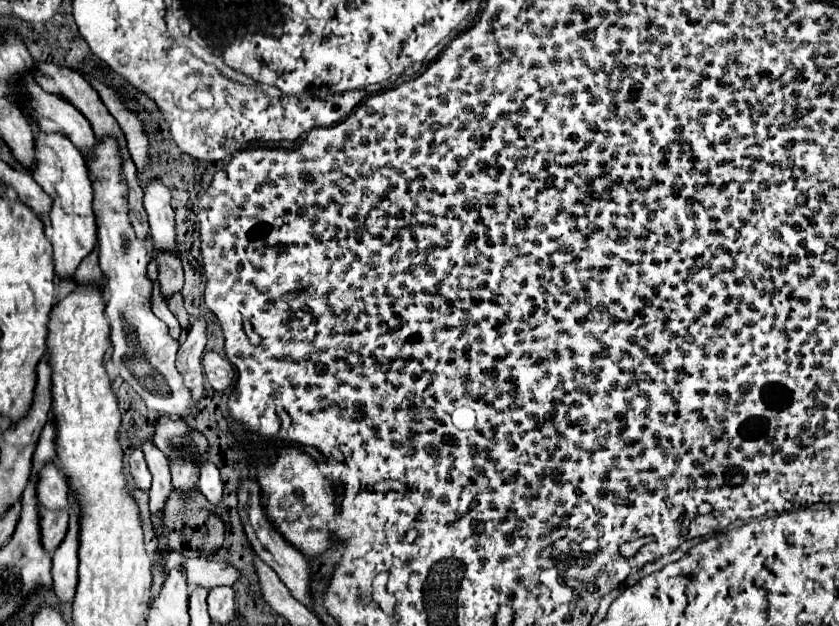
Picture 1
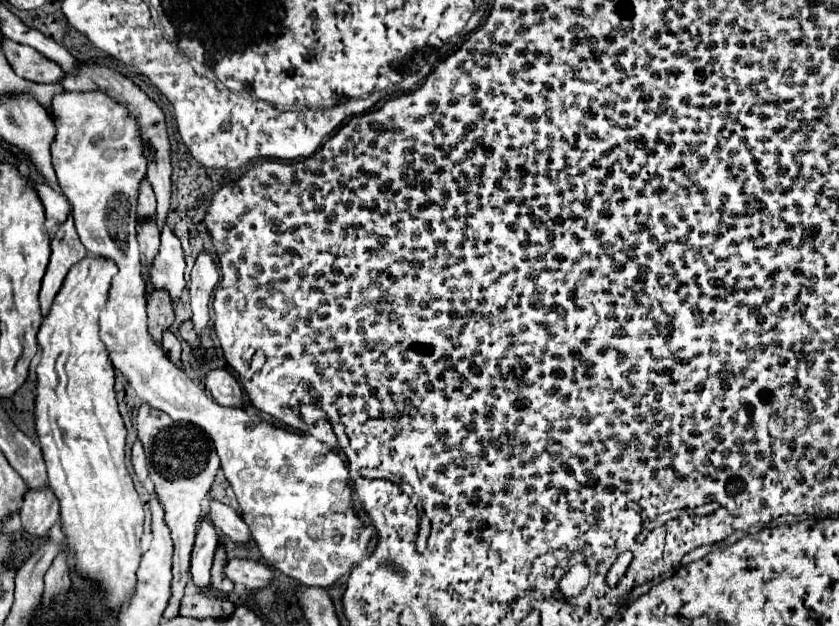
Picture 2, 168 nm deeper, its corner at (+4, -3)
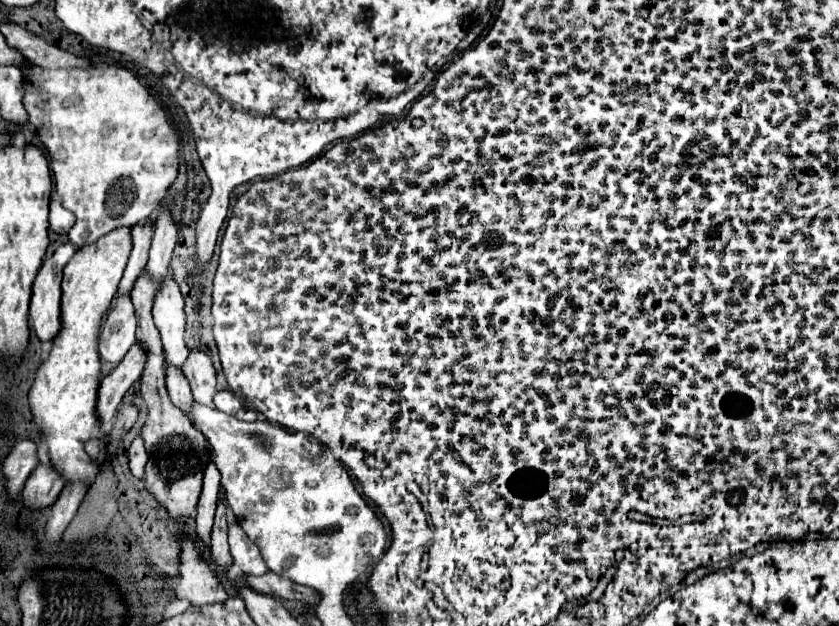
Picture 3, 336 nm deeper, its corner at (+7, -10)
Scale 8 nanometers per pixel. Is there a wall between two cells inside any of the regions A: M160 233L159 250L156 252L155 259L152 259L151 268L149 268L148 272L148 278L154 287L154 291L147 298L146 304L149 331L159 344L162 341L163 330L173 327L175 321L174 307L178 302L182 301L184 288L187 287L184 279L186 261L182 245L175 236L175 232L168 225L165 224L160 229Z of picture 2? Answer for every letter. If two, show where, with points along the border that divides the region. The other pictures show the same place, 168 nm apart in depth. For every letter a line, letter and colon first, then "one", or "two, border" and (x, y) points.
A: two, border (154, 289), (164, 289), (170, 295), (174, 306)

